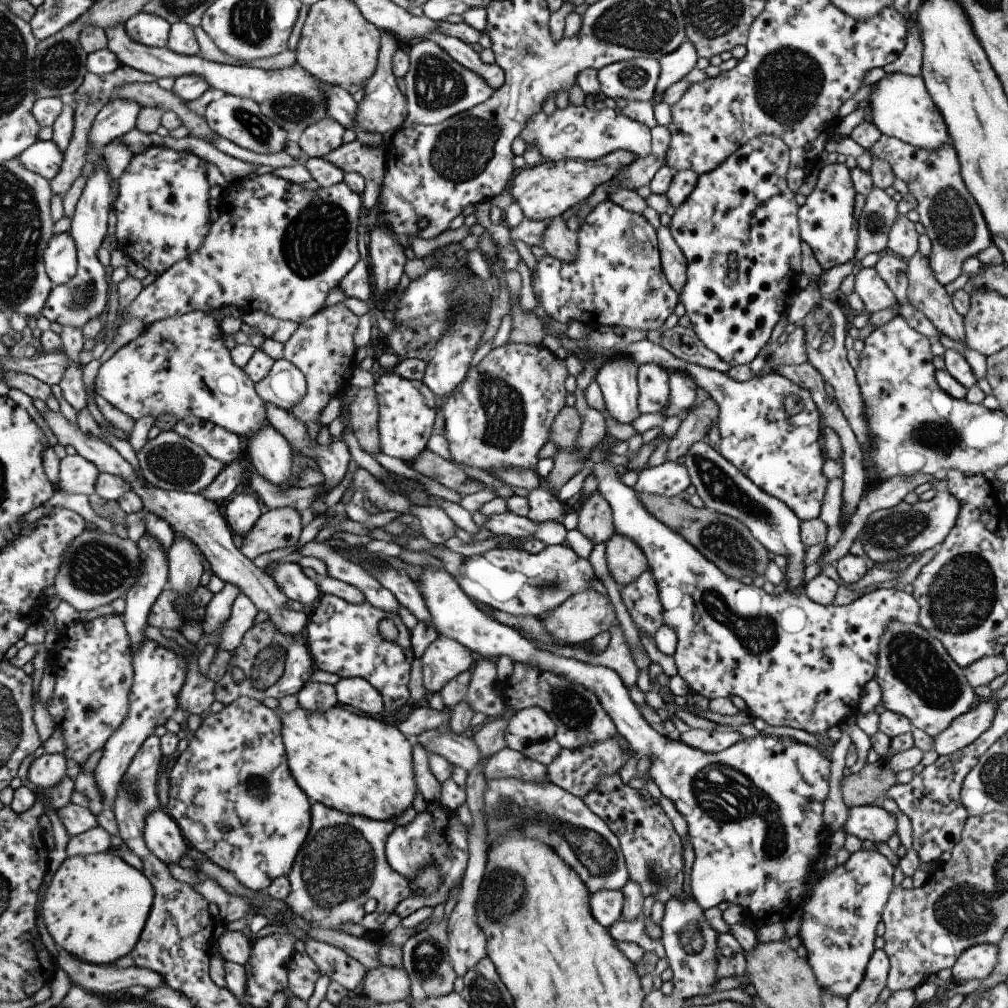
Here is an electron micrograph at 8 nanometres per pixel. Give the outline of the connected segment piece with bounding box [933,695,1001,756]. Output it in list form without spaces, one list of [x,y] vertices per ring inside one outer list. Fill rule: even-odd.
[[[993,695],[990,700],[980,702],[966,714],[958,716],[944,732],[941,732],[938,736],[933,736],[934,750],[939,755],[948,756],[972,744],[992,726],[1000,701]]]

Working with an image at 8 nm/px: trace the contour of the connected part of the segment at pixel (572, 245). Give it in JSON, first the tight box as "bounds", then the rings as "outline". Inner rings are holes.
{"bounds":[541,218,578,264],"outline":[[[553,218],[546,232],[542,234],[541,247],[551,257],[570,264],[578,254],[578,234],[570,230],[562,218]]]}

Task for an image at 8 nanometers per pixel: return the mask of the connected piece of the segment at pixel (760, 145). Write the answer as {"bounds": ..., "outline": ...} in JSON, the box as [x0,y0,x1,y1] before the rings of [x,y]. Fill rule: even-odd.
{"bounds":[669,135,802,366],"outline":[[[760,135],[738,147],[718,168],[699,175],[692,194],[671,215],[669,229],[676,244],[682,250],[687,262],[686,284],[679,294],[680,302],[684,304],[686,314],[691,320],[692,329],[700,342],[712,352],[718,354],[726,364],[738,366],[738,364],[750,364],[758,352],[764,348],[770,340],[770,334],[774,326],[782,320],[782,316],[788,314],[788,309],[793,303],[794,296],[798,294],[797,281],[800,280],[802,271],[801,238],[799,233],[798,212],[799,206],[794,199],[795,193],[787,184],[787,172],[789,169],[789,148],[786,143],[774,135]]]}

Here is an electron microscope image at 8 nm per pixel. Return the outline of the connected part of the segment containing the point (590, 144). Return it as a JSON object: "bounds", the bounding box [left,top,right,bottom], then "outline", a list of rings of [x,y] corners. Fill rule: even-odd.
{"bounds":[519,105,652,162],"outline":[[[597,105],[595,109],[582,106],[571,106],[556,109],[552,114],[536,112],[534,118],[524,126],[519,134],[528,146],[538,148],[544,160],[558,162],[567,160],[584,160],[594,162],[616,152],[625,150],[639,157],[652,152],[652,132],[646,124],[634,121],[613,109]]]}

